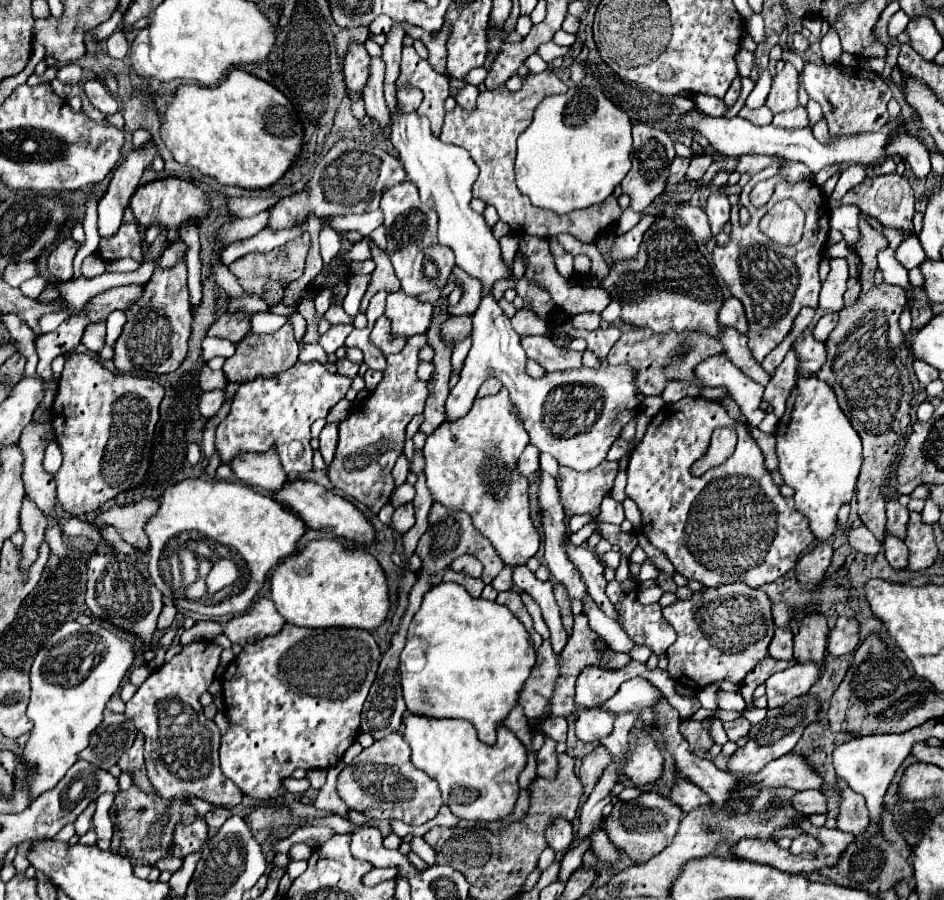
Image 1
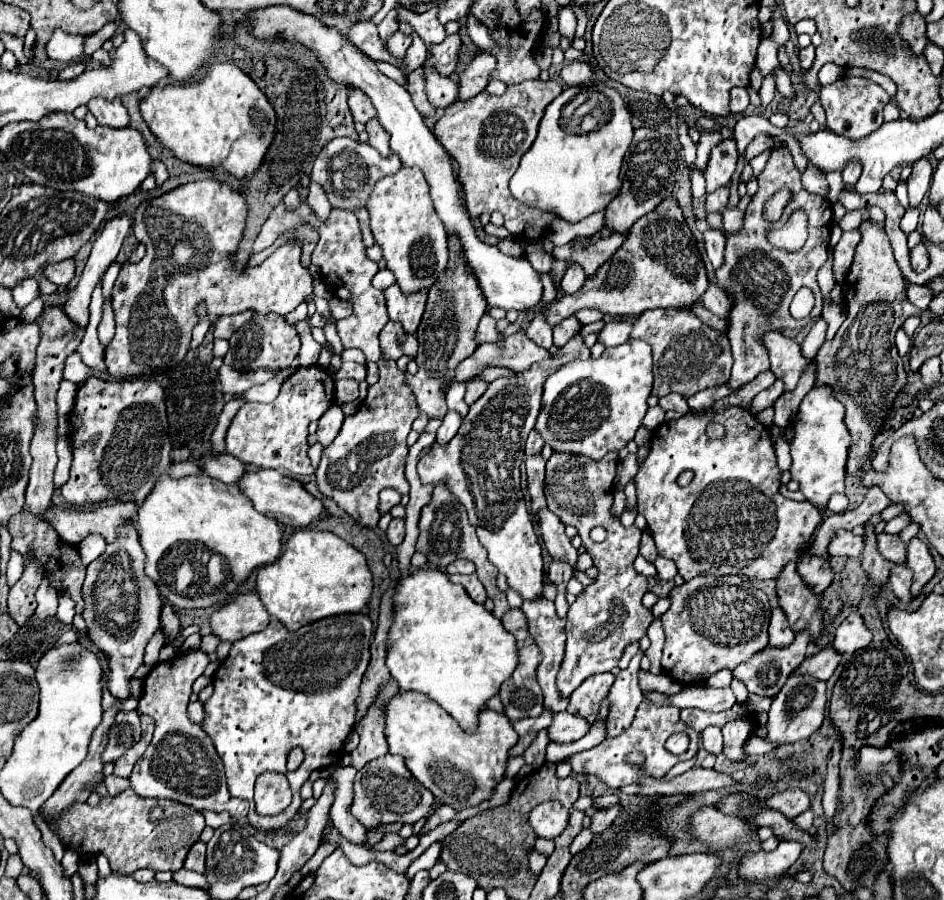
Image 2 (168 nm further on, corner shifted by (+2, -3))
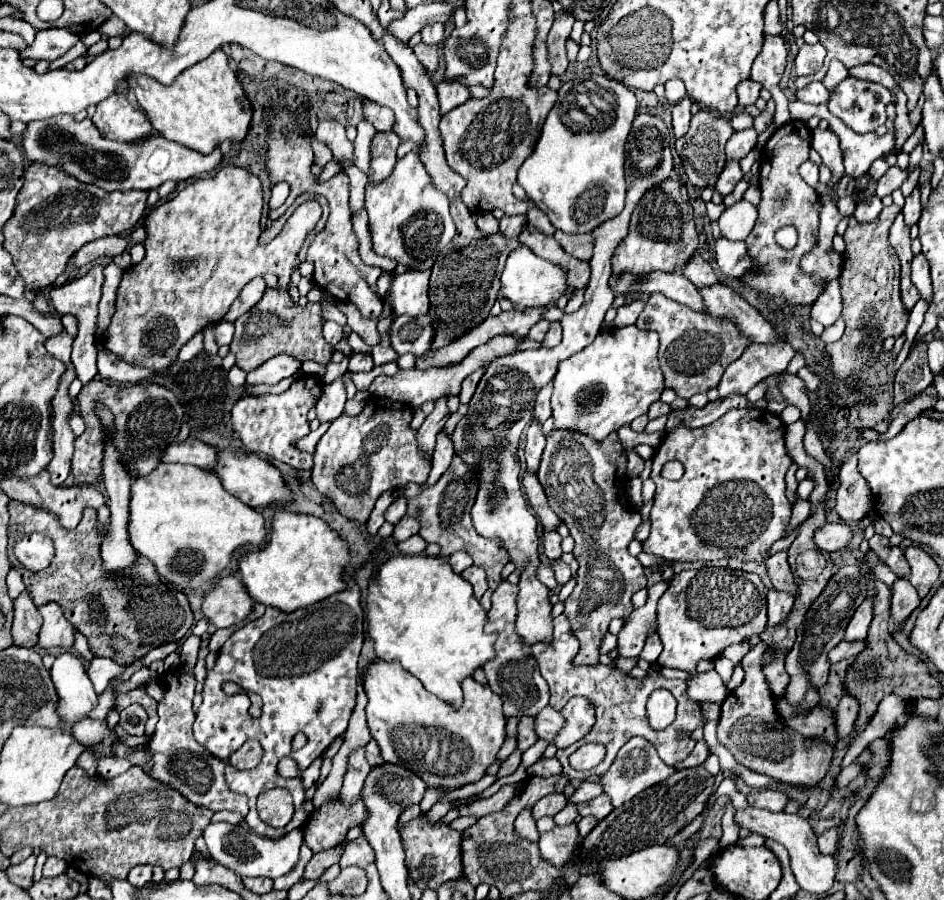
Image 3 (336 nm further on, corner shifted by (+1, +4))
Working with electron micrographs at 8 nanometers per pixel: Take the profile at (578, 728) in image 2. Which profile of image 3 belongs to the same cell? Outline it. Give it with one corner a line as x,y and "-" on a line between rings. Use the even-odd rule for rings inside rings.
551,706
543,708
535,716
535,734
537,734
537,738
543,738
543,740
551,742
557,736
559,728
563,728
563,716
561,716
561,712
553,710

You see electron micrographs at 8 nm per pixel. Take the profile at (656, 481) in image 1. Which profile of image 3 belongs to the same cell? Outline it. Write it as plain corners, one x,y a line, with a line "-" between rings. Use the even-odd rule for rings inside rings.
743,408
743,410
731,410
727,412
723,418
711,422
709,426
703,426
703,428
695,428
695,430
689,430
689,428
683,428
679,426
677,430
673,430
671,434
665,436
665,440
661,442
661,446
657,448
657,454
653,458
653,470
651,470
651,480
657,484
657,492
655,492
655,504
653,504
653,510
651,510
651,534
649,538
643,542
643,552
647,554
653,554
653,556
659,556
667,562
705,562
705,560
719,560
719,558
731,558
731,556
741,556
743,554
743,560
755,560
755,562
765,562
767,558
767,550
771,548
773,542
777,542
787,526
789,526
789,518
791,518
791,504
789,500
785,498
785,474
787,474
787,468
793,464
793,460
789,458
787,450
785,450
785,426
781,422
781,418
773,412
769,412
767,408
-
669,460
679,460
683,466
685,466
685,474
681,480
677,482
671,482
671,480
665,480
661,476
661,468
665,462

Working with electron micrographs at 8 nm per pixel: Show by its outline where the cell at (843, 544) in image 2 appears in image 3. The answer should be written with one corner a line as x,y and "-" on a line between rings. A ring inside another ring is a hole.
827,522
823,528
815,532
813,542
823,552
835,552
841,548
847,548
851,538
853,538
853,532
845,522
839,522
839,524

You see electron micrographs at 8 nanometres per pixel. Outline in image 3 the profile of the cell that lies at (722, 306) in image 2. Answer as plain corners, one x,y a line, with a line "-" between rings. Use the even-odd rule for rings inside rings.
693,254
687,264
683,266
683,274
687,276
687,280
691,280
695,286
707,286
707,284
715,284
717,276
711,268
709,262
705,262
699,254

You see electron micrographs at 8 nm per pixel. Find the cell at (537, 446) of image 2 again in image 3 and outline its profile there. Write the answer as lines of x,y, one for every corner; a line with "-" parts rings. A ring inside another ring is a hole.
553,380
543,386
537,394
537,402
535,402
535,420
539,420
541,424
551,416
551,406
549,406
549,400
551,400
551,392
553,392

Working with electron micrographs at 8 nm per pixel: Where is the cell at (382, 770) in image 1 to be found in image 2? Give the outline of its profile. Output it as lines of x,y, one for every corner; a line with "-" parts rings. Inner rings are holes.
386,753
384,757
366,763
356,773
354,801
350,805
350,811
358,821
364,823
366,829
372,829
380,823
402,823
402,819
408,819
408,823
414,825
430,813
432,805
434,795
418,779
414,779
400,755

